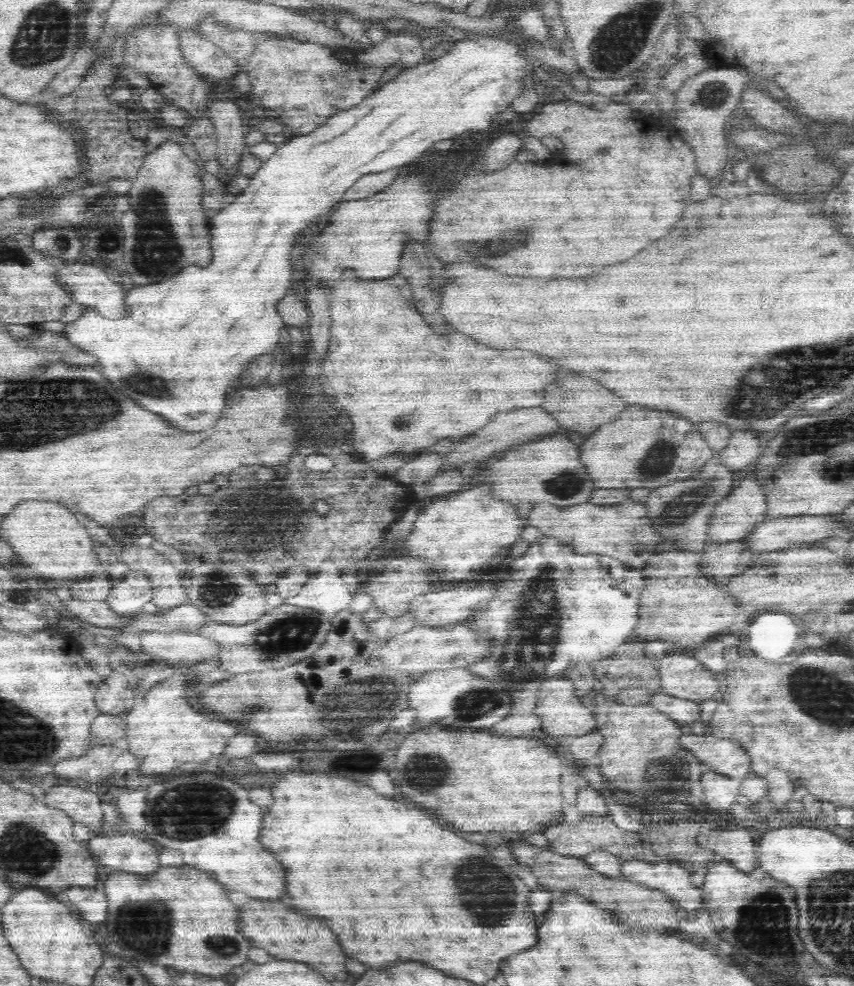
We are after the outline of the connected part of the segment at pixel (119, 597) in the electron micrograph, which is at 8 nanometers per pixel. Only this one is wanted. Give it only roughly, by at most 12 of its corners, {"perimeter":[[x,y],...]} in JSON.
{"perimeter":[[142,574],[113,579],[104,598],[119,617],[142,611],[152,587]]}

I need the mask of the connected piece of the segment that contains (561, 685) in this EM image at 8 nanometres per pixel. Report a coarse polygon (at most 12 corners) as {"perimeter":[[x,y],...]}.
{"perimeter":[[570,680],[544,682],[533,712],[544,734],[595,730]]}

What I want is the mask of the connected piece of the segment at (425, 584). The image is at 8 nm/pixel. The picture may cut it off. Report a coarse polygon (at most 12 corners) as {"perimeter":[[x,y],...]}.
{"perimeter":[[394,558],[359,588],[382,616],[433,590],[420,561]]}

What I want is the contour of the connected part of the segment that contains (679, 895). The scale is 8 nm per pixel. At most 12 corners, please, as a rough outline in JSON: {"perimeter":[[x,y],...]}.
{"perimeter":[[624,862],[622,878],[664,892],[686,916],[700,890],[676,862]]}

